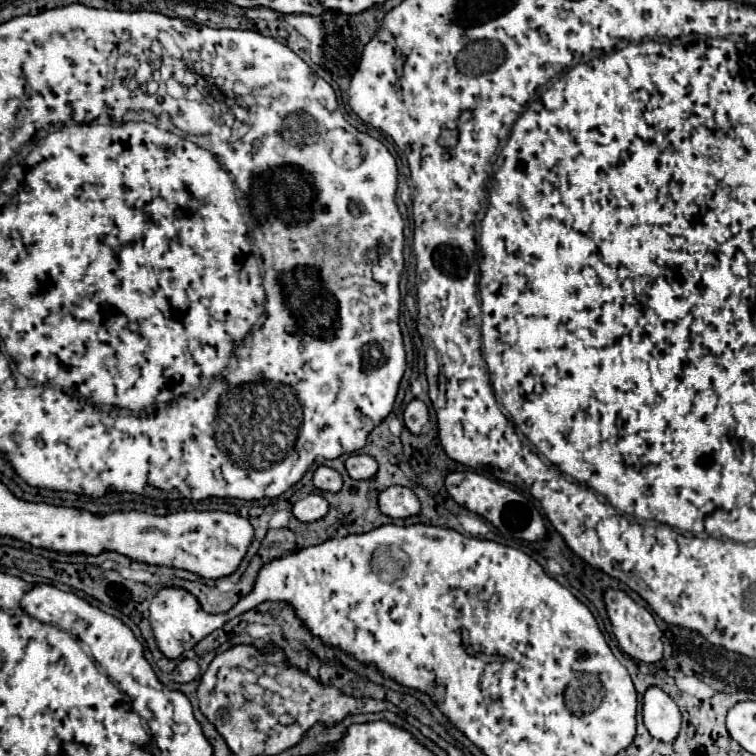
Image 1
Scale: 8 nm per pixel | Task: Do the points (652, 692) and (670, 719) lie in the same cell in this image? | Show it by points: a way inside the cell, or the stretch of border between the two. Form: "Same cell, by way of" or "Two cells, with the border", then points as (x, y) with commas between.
Same cell, by way of (671, 715)

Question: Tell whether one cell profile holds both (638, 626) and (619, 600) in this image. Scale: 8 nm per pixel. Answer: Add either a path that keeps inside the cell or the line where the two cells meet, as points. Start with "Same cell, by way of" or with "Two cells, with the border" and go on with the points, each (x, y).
Same cell, by way of (623, 624)

